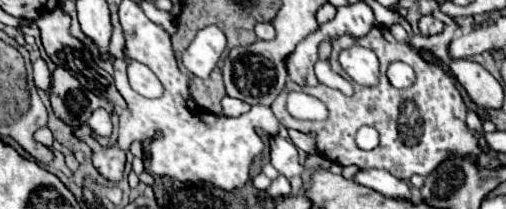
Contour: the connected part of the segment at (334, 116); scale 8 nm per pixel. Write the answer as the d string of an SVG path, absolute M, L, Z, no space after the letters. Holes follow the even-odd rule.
M375 26L365 38L351 40L351 38L341 36L339 40L333 42L333 52L331 52L329 64L333 66L333 70L337 74L345 76L349 82L353 82L353 80L343 72L341 64L337 62L337 56L341 50L349 48L351 44L361 44L363 48L371 48L379 56L379 60L381 60L381 82L379 82L379 86L365 88L365 86L355 84L355 94L345 96L339 90L331 90L323 84L309 88L309 86L298 86L289 80L285 90L271 104L273 114L277 116L277 120L285 128L293 128L293 130L299 130L303 134L315 132L317 134L315 136L317 152L323 154L331 162L337 162L341 166L355 164L361 170L381 168L381 170L387 170L389 174L393 174L395 178L401 178L401 180L409 180L413 174L419 174L425 178L441 162L449 160L451 156L461 156L461 158L471 160L473 164L479 164L479 158L485 150L479 146L479 140L467 128L467 122L465 122L467 106L463 102L463 96L461 96L461 90L457 88L455 78L449 72L445 72L443 68L439 68L435 64L429 64L427 60L423 60L423 56L415 48L411 48L409 44L397 42L393 36L389 36L387 30L383 32ZM395 60L401 60L415 70L417 80L411 88L397 90L389 84L385 72L387 72L387 66ZM289 92L305 92L305 94L319 98L329 110L327 120L309 122L309 120L291 118L285 110L285 102L287 102ZM361 126L373 126L381 134L381 144L371 152L365 152L365 150L357 148L357 144L355 144L355 132Z

